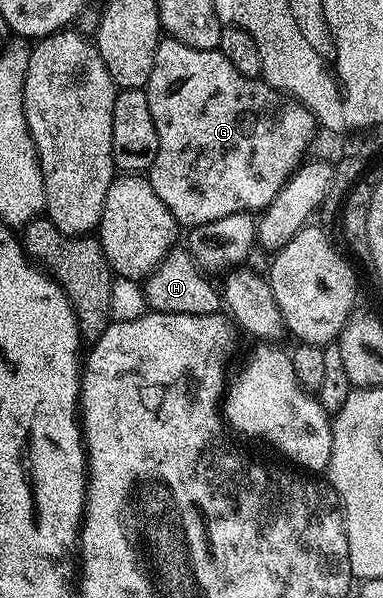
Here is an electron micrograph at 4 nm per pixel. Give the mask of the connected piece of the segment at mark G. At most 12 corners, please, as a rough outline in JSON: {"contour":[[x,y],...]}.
{"contour":[[169,36],[148,177],[182,228],[265,210],[312,112]]}

